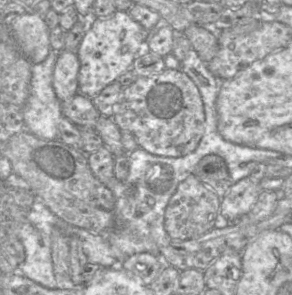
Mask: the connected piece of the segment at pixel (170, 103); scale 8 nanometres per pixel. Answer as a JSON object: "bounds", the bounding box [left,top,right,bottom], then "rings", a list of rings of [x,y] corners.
{"bounds":[112,68,205,157],"rings":[[[169,68],[157,75],[138,77],[134,83],[126,87],[121,102],[114,106],[112,119],[121,130],[128,130],[136,137],[139,148],[164,157],[181,157],[193,152],[205,129],[204,105],[197,86],[182,70]]]}

